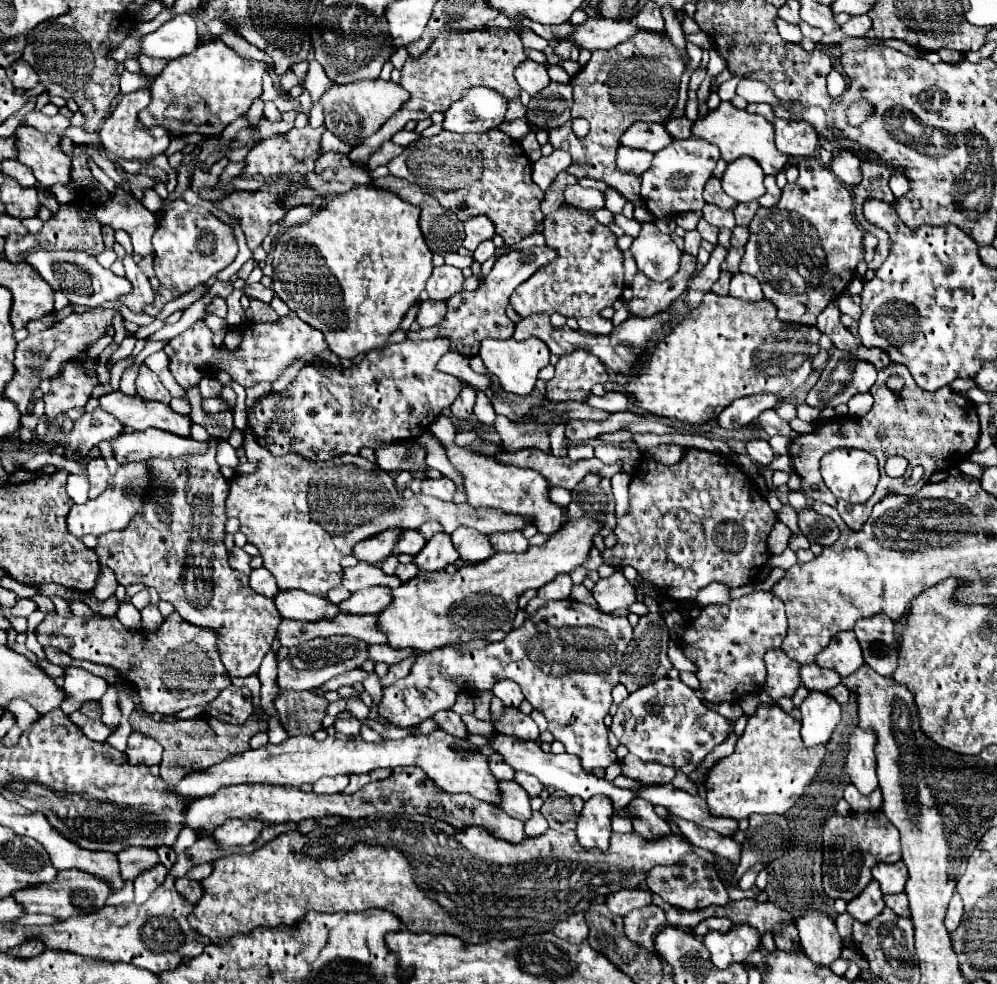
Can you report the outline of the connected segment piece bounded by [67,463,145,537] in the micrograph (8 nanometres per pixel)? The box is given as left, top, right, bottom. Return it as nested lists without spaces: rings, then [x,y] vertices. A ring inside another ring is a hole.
[[[145,463],[123,465],[117,469],[113,489],[105,489],[97,499],[89,499],[83,505],[73,505],[67,515],[67,529],[71,531],[71,535],[75,535],[75,537],[97,535],[99,537],[103,533],[123,529],[123,525],[127,525],[127,521],[131,521],[131,517],[135,513],[139,513],[139,509],[143,507],[141,499],[143,499],[145,487],[141,487],[141,471],[145,471]]]

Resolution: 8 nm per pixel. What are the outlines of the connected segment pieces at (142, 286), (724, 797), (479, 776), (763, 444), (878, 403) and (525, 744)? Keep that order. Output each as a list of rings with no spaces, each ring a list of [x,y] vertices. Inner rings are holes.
[[[127,255],[127,257],[123,259],[123,265],[125,265],[125,271],[127,271],[125,277],[127,277],[129,283],[133,285],[133,289],[131,289],[131,293],[127,293],[127,295],[121,297],[121,303],[127,305],[131,311],[141,313],[143,307],[155,297],[155,291],[151,289],[149,279],[143,275],[143,271],[141,271],[141,269],[137,267],[137,263],[133,261],[133,255]]]
[[[759,707],[757,715],[749,717],[735,753],[715,763],[707,775],[705,785],[711,815],[731,815],[733,819],[747,819],[753,813],[785,815],[803,795],[825,755],[825,745],[805,747],[801,743],[799,727],[801,725],[779,707]]]
[[[437,729],[429,735],[409,735],[401,741],[377,741],[365,743],[361,737],[327,737],[325,741],[315,741],[311,735],[287,737],[279,745],[267,743],[259,749],[249,749],[241,755],[233,755],[223,763],[217,763],[205,771],[191,771],[175,787],[173,793],[183,793],[185,797],[207,797],[215,791],[239,785],[239,783],[269,783],[269,785],[295,785],[315,783],[319,777],[369,773],[377,767],[421,767],[435,785],[447,793],[469,793],[491,805],[499,805],[499,781],[489,769],[489,759],[479,753],[479,747],[469,741],[447,735]]]
[[[751,439],[747,443],[747,453],[759,465],[769,465],[773,461],[773,457],[775,457],[773,449],[769,447],[769,443],[765,439]]]
[[[895,363],[895,365],[879,371],[879,377],[877,377],[875,385],[871,387],[871,395],[873,395],[875,403],[873,403],[871,411],[865,417],[861,417],[859,421],[849,421],[849,419],[825,421],[817,427],[815,433],[795,437],[791,441],[791,447],[789,447],[793,469],[801,477],[803,493],[809,499],[817,499],[817,501],[823,501],[823,503],[835,507],[839,511],[839,515],[843,517],[843,521],[853,531],[859,531],[867,523],[873,505],[877,501],[881,501],[883,497],[887,497],[891,493],[895,493],[895,495],[915,495],[935,471],[947,471],[947,469],[957,467],[961,461],[965,461],[967,457],[963,457],[963,455],[971,453],[977,447],[979,433],[981,433],[975,405],[971,405],[971,401],[967,397],[951,391],[949,387],[937,389],[933,393],[919,389],[905,365]],[[891,375],[899,375],[905,381],[903,389],[899,391],[899,395],[903,397],[903,403],[897,403],[895,393],[887,387],[887,379]],[[835,447],[857,447],[857,449],[863,449],[863,451],[877,457],[879,469],[881,469],[881,479],[879,479],[877,491],[871,495],[871,499],[867,503],[851,505],[847,501],[839,501],[839,499],[835,499],[835,495],[823,483],[821,473],[819,473],[819,461],[825,453],[829,453]],[[891,455],[903,455],[905,459],[909,459],[909,469],[901,479],[891,479],[885,473],[885,461]],[[915,467],[923,467],[923,475],[911,487],[911,485],[907,485],[907,481],[911,479],[911,471]],[[813,485],[817,485],[817,491],[813,491]]]
[[[503,735],[491,737],[491,747],[493,747],[497,753],[501,753],[503,759],[505,759],[515,771],[525,771],[525,773],[529,773],[529,775],[535,775],[545,787],[561,789],[561,791],[565,791],[567,795],[577,795],[577,797],[581,797],[583,801],[587,801],[587,799],[593,797],[593,795],[605,795],[605,797],[611,799],[615,813],[619,813],[619,811],[625,809],[625,815],[627,815],[629,819],[635,817],[635,815],[631,813],[631,809],[629,809],[631,801],[635,799],[635,793],[631,793],[629,789],[619,789],[619,787],[615,787],[613,783],[609,783],[609,781],[605,781],[605,779],[599,779],[599,777],[595,777],[593,773],[587,773],[587,771],[581,767],[579,757],[575,757],[575,755],[569,755],[569,753],[555,755],[555,753],[551,753],[551,751],[543,751],[535,741],[515,739],[515,737],[503,737]]]

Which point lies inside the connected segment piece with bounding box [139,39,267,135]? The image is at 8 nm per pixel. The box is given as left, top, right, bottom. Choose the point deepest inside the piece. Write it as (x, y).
(231, 83)

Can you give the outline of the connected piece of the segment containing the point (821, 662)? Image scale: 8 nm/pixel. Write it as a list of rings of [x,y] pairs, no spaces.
[[[851,631],[837,633],[829,645],[817,655],[817,665],[837,671],[841,677],[849,677],[863,665],[863,655],[855,635]]]

